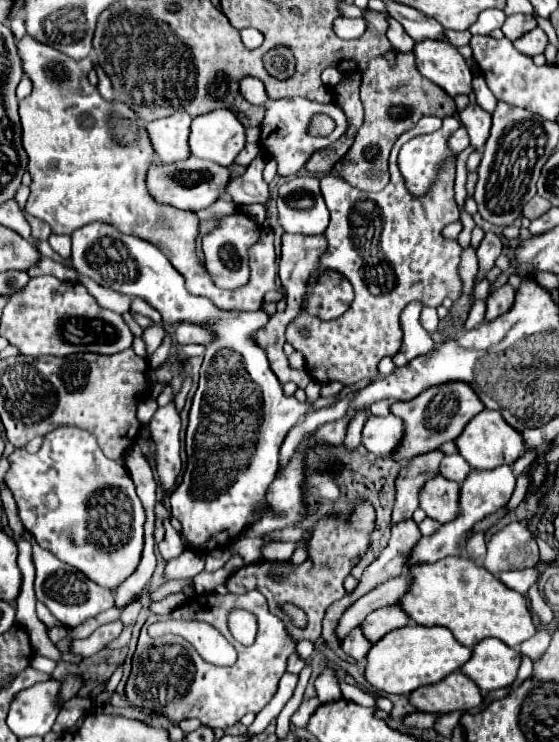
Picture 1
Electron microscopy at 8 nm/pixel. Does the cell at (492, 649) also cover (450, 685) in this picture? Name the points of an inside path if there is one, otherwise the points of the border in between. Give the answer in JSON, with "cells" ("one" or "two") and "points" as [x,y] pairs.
{"cells":"two","points":[[461,669],[461,672],[466,677],[471,678],[477,684],[483,695]]}

